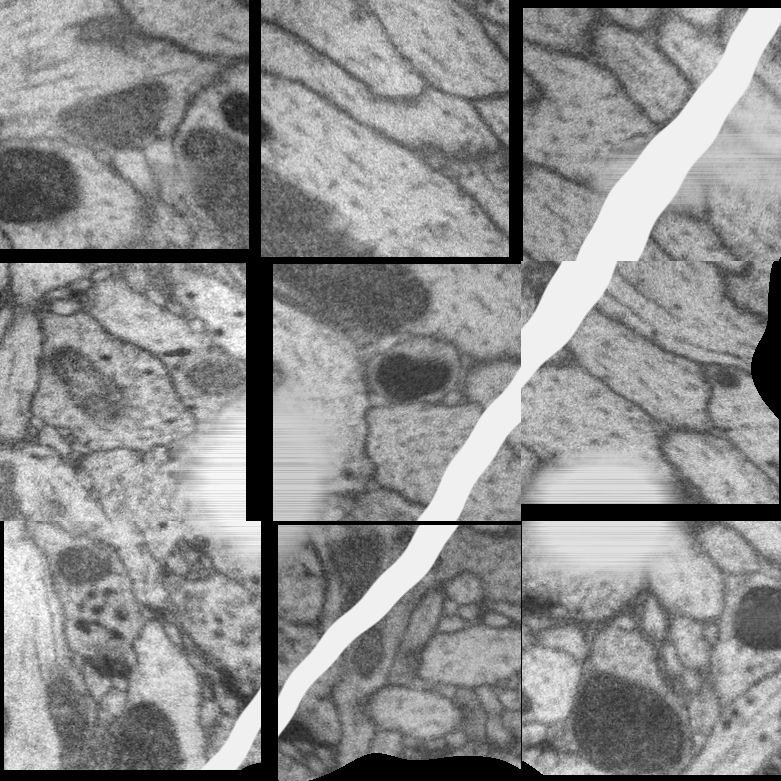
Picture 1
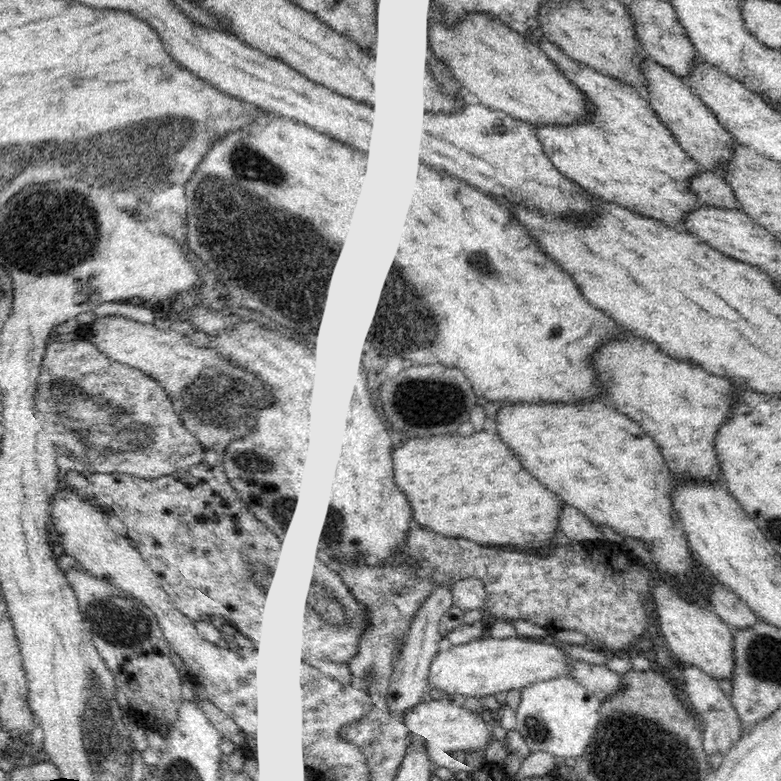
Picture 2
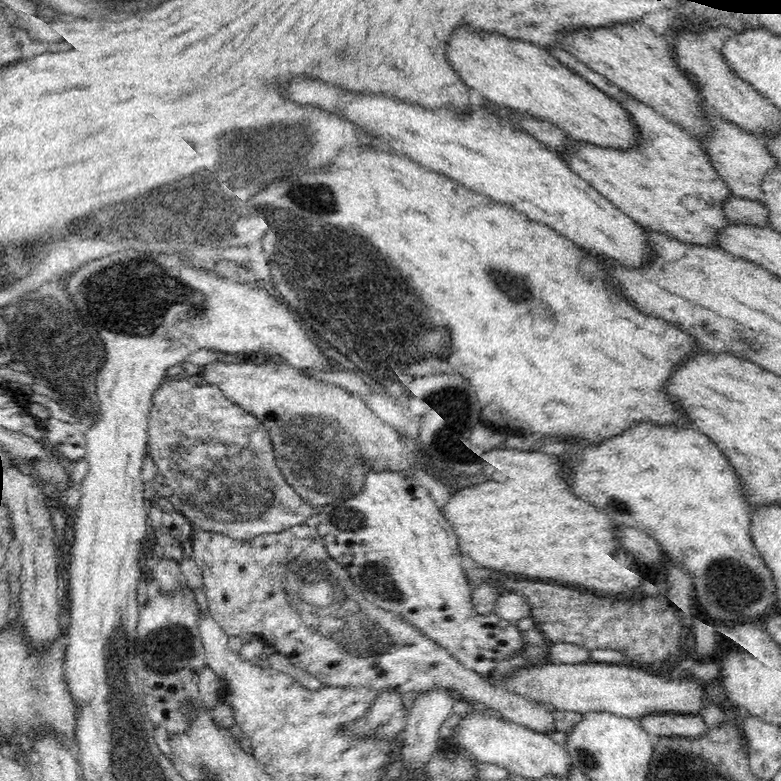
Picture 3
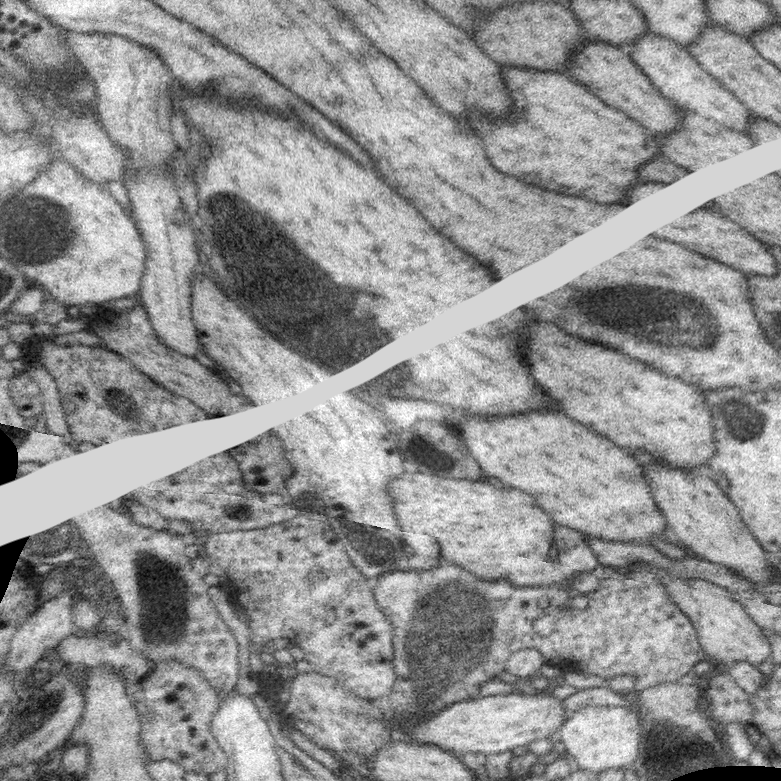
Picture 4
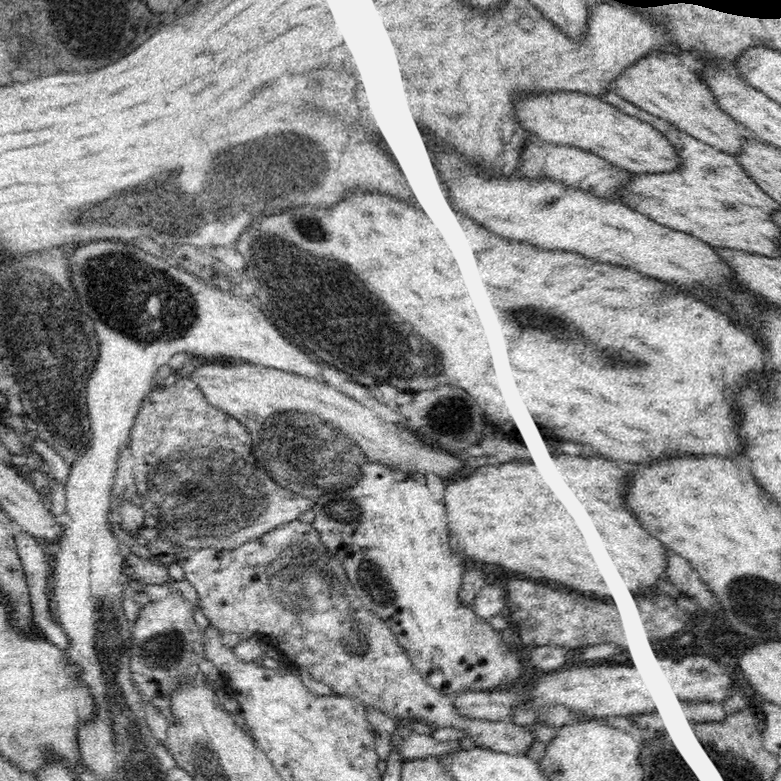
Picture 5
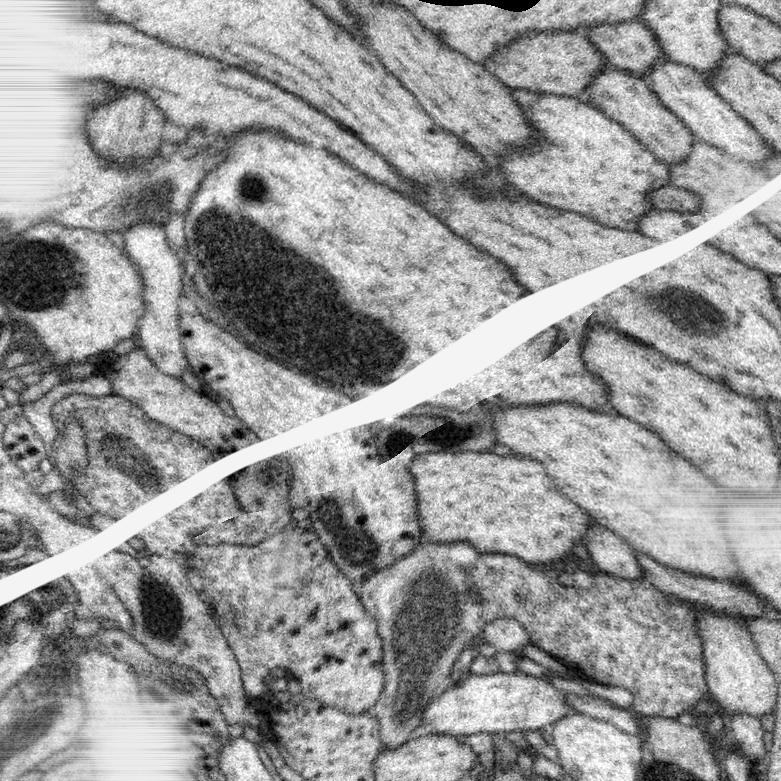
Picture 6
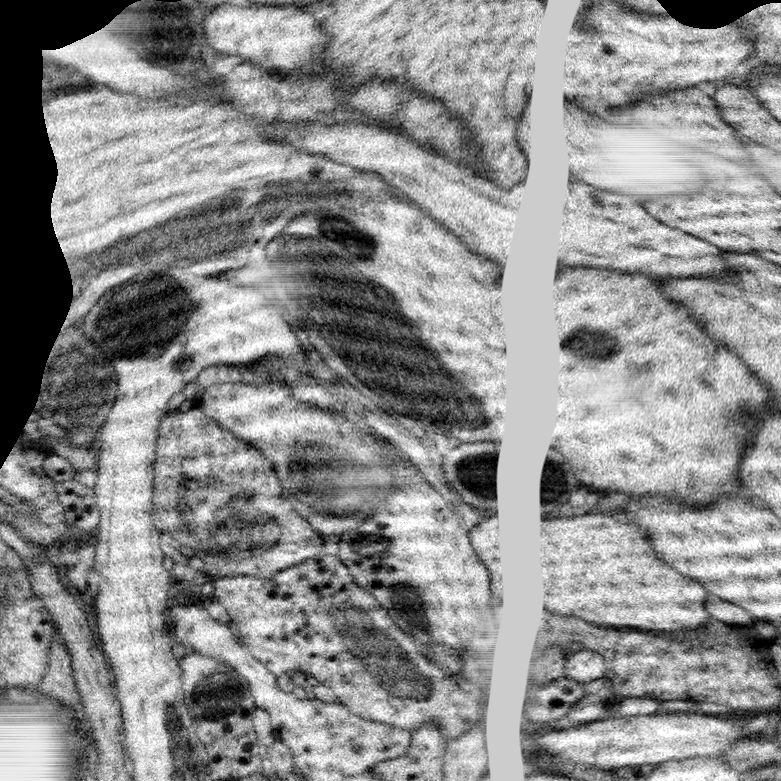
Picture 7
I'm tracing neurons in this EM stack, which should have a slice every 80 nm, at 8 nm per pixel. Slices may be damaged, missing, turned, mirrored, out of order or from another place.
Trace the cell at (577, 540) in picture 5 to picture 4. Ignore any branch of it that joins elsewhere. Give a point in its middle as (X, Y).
(462, 525)

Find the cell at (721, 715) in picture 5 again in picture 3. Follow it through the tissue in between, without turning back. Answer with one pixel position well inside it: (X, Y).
(689, 726)

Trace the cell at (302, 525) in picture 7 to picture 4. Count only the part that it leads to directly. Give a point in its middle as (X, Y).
(132, 423)

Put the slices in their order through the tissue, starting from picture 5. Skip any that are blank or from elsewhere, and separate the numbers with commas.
5, 3, 7, 2, 1, 6, 4

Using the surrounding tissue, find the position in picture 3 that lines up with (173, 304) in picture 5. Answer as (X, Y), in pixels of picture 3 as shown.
(194, 311)

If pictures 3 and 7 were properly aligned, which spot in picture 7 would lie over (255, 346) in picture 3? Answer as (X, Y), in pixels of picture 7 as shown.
(260, 358)

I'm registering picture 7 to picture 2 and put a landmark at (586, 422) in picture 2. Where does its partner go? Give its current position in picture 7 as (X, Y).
(707, 507)

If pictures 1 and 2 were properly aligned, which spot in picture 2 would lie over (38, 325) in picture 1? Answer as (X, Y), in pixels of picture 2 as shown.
(30, 354)

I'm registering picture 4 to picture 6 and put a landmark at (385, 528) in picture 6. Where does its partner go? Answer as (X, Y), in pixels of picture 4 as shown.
(415, 545)

